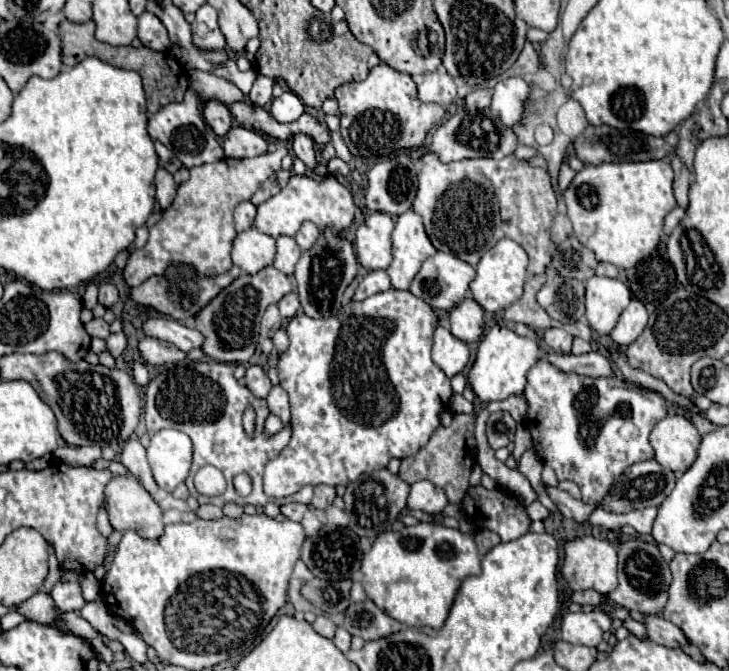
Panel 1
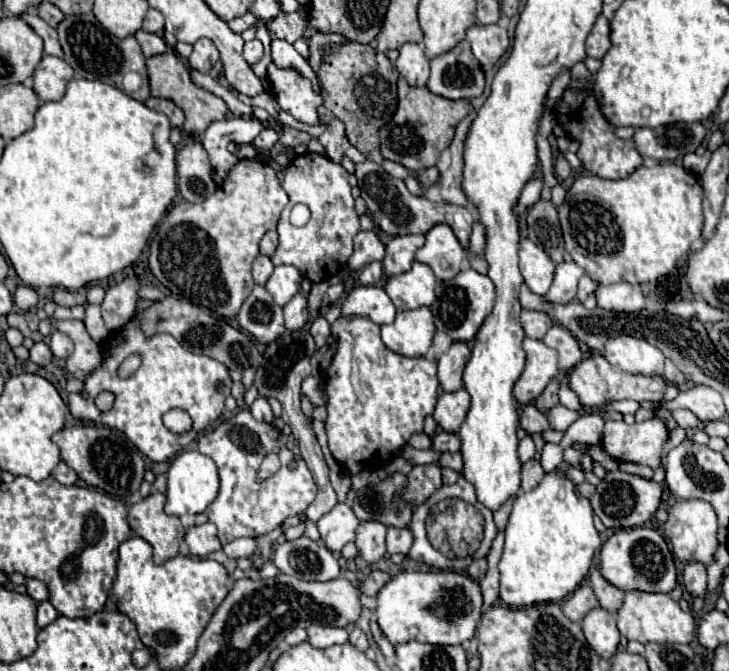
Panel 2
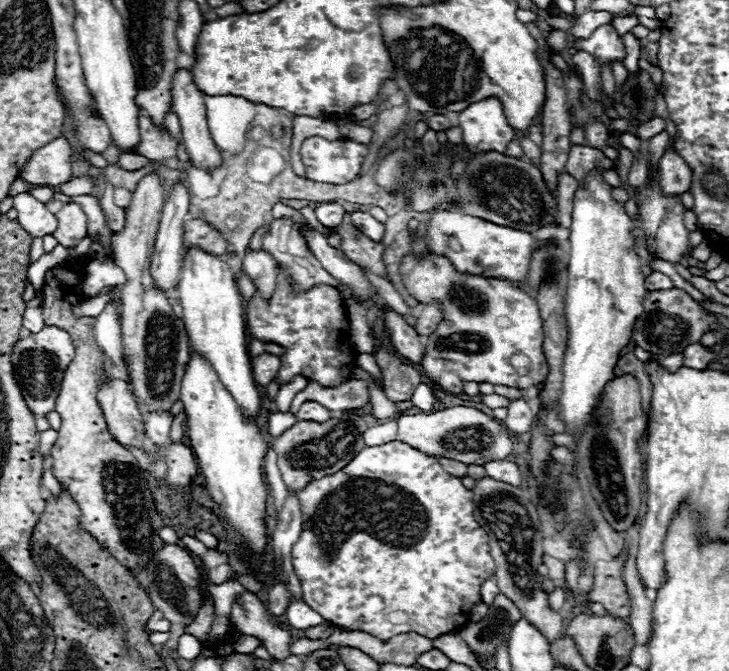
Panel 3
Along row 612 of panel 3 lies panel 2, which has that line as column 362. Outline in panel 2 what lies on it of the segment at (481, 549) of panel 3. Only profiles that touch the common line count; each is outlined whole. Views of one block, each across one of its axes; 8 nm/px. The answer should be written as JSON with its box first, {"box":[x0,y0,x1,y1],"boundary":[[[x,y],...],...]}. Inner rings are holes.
{"box":[324,318,438,474],"boundary":[[[338,318],[332,324],[332,332],[338,334],[338,350],[326,376],[330,400],[324,426],[328,434],[328,446],[334,460],[350,474],[358,474],[360,470],[378,470],[384,466],[380,462],[394,458],[414,432],[422,432],[424,418],[434,412],[438,398],[436,364],[428,362],[426,358],[406,358],[388,350],[380,340],[380,326],[368,318]]]}

